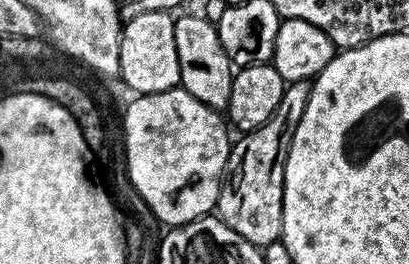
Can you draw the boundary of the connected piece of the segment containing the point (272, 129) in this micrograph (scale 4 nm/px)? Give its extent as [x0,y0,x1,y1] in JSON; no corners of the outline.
[215,81,310,247]

